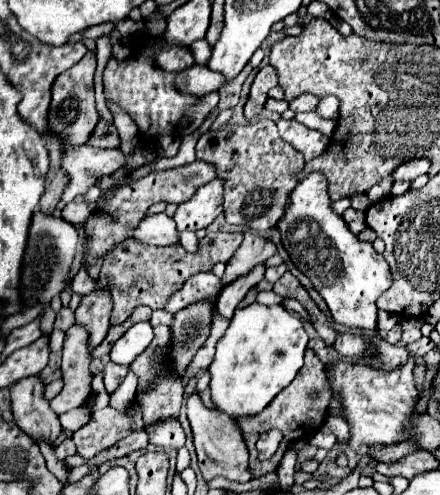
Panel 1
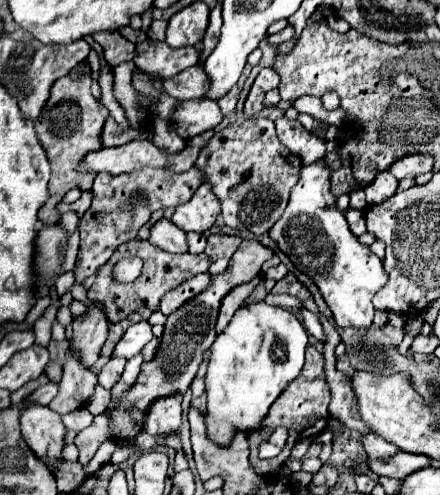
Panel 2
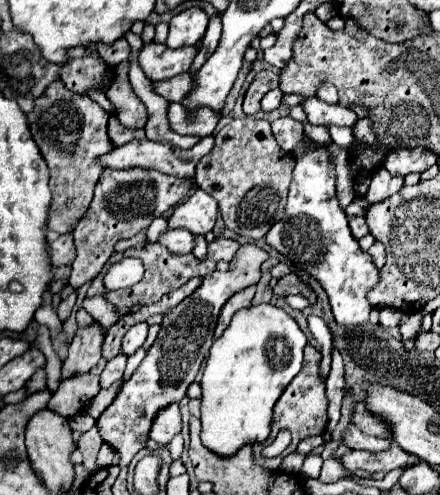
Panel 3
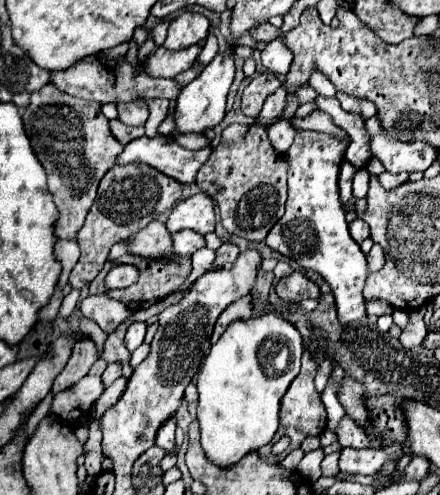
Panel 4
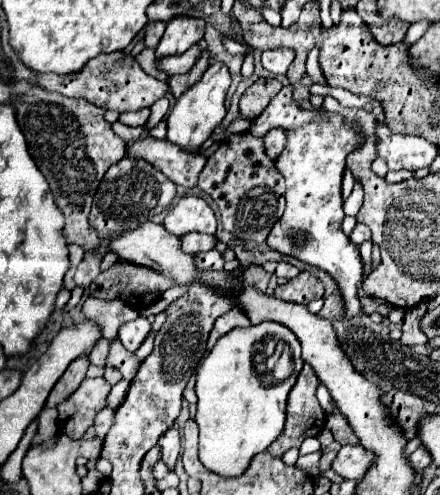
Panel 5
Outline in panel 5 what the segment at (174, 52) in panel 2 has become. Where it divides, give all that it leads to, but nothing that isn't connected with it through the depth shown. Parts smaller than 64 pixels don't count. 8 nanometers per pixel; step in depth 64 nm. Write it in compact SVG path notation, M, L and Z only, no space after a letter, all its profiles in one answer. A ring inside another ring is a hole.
M196 44L196 46L188 48L188 50L186 50L184 54L180 54L180 56L170 56L170 58L160 60L160 62L158 62L158 68L164 70L166 74L170 74L170 76L174 76L174 74L186 74L186 72L190 72L190 68L196 64L196 60L200 58L200 54L202 54L202 50L200 50L200 46Z

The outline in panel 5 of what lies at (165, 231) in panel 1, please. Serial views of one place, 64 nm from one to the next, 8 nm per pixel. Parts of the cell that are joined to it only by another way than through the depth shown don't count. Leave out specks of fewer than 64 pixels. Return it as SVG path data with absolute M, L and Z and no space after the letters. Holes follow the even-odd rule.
M192 232L188 236L182 236L182 248L188 254L198 254L198 252L212 250L216 244L218 244L218 238L214 234L198 234L198 232Z

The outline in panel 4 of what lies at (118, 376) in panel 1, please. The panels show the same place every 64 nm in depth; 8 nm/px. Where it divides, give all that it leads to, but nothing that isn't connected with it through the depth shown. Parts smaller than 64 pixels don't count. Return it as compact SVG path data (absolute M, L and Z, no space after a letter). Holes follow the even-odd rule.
M108 364L106 370L104 370L104 374L102 374L102 380L104 380L106 386L110 386L120 376L122 376L122 366L120 364Z

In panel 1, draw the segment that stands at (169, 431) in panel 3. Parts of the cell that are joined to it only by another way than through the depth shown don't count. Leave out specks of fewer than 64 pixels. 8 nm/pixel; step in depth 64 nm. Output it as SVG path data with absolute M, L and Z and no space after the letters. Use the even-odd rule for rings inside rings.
M156 326L154 328L154 340L132 362L132 370L138 374L140 384L148 384L148 388L152 388L152 392L148 392L148 396L144 396L144 400L140 400L144 428L148 428L148 426L152 426L156 422L164 422L168 418L178 418L178 414L180 414L184 386L180 384L180 380L176 380L176 376L172 376L172 372L168 368L168 360L166 360L168 342L170 342L170 330L168 330L168 326Z

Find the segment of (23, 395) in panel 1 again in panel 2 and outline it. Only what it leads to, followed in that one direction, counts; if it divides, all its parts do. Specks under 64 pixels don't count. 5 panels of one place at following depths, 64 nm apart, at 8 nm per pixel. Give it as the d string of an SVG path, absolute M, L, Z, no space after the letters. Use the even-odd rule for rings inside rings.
M30 404L22 410L20 424L28 448L54 472L66 446L66 428L61 415L52 412L48 406Z

